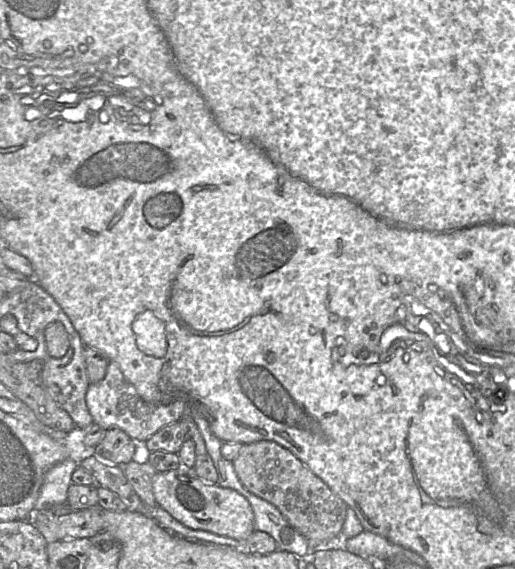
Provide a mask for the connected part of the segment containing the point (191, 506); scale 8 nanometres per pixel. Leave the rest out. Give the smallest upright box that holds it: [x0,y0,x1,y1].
[153,468,255,541]

